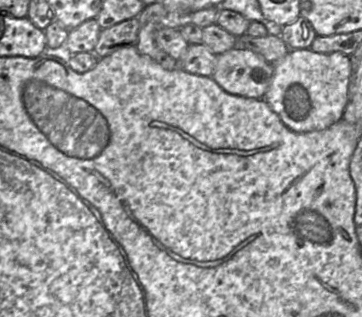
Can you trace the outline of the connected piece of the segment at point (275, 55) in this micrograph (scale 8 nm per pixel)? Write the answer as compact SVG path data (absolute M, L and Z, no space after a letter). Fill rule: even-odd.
M247 34L236 37L236 49L247 49L274 65L290 50L280 36L252 37Z

